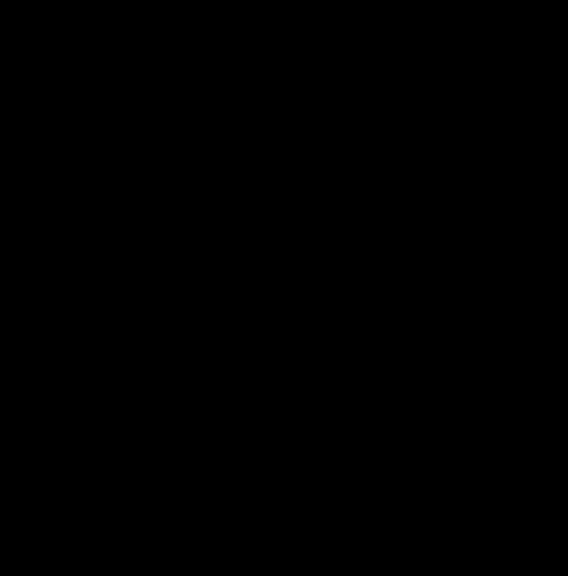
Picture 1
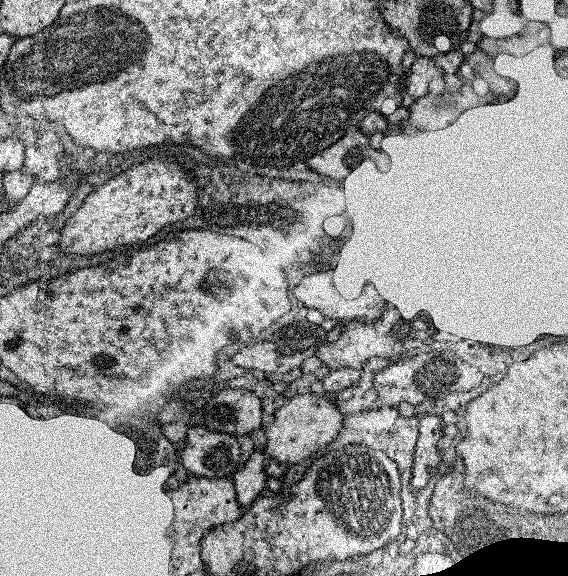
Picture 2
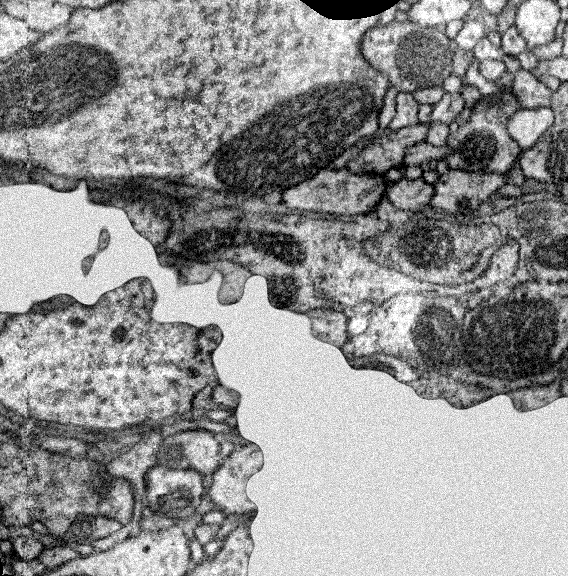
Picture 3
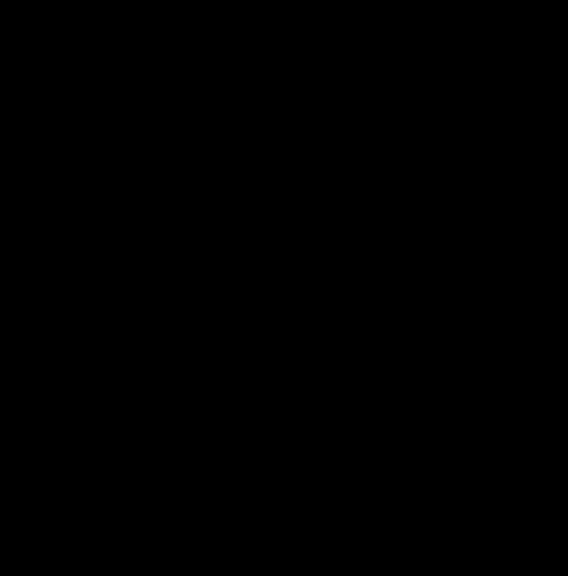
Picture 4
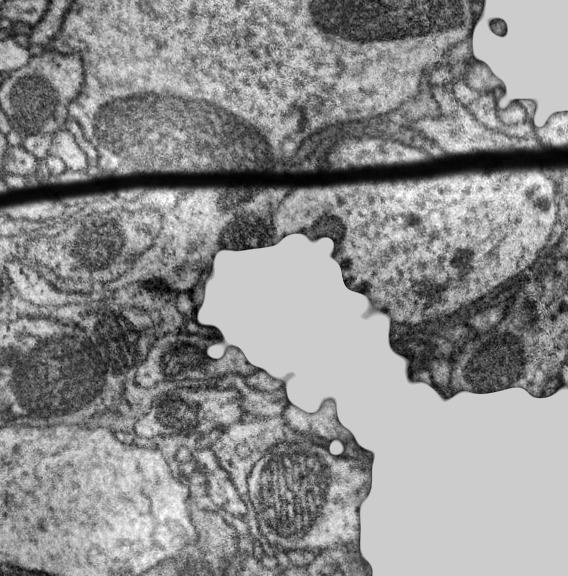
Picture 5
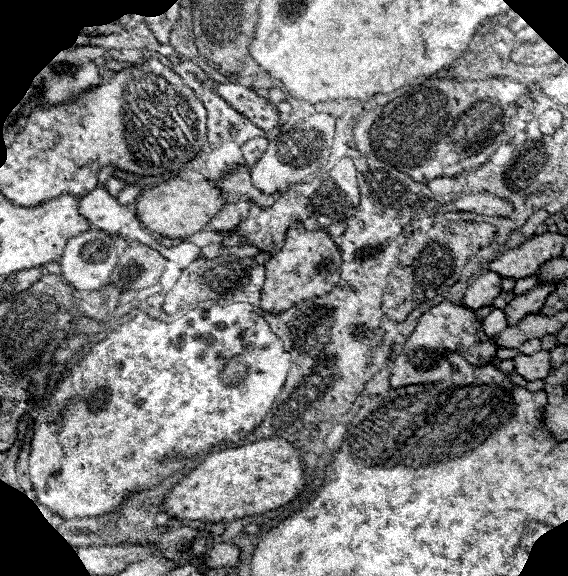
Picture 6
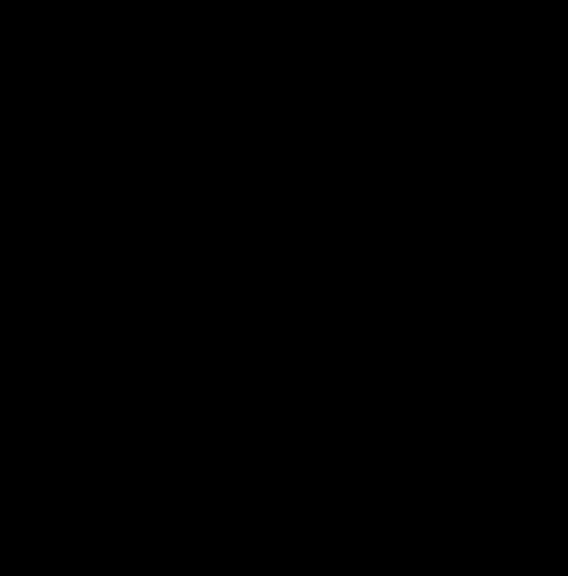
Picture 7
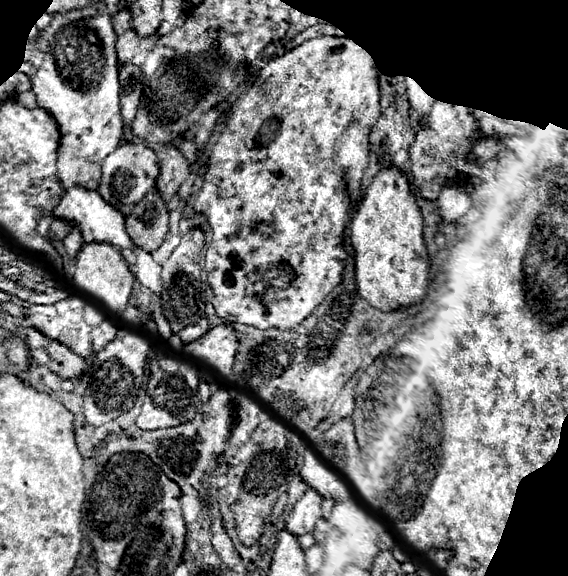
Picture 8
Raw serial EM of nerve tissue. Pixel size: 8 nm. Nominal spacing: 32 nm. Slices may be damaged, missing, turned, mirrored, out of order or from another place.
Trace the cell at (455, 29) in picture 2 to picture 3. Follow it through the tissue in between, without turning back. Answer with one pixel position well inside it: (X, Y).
(413, 57)

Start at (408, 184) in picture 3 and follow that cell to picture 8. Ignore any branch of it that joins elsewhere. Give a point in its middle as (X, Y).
(305, 511)

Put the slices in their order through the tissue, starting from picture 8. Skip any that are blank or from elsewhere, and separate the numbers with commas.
8, 6, 2, 5, 3

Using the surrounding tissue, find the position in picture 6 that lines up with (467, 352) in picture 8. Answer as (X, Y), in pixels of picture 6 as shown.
(381, 508)

